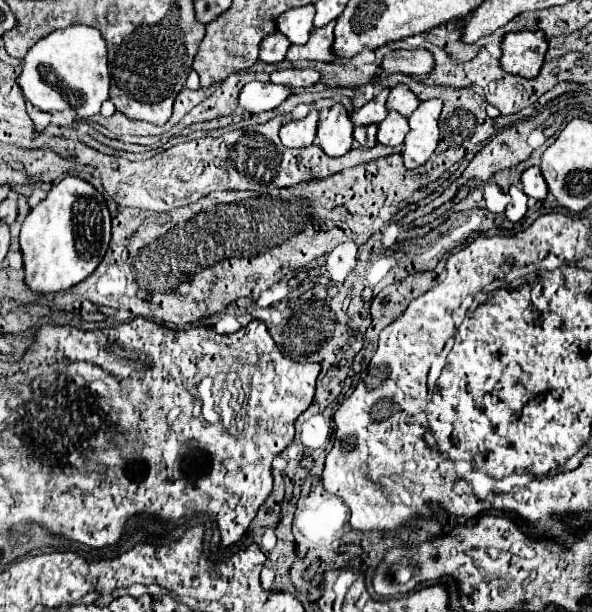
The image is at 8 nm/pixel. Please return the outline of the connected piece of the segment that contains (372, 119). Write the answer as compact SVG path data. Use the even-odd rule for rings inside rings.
M383 87L383 91L373 101L365 103L361 109L355 109L355 113L351 115L353 123L355 125L371 125L371 123L379 125L387 117L387 113L389 113L387 105L385 105L389 91L391 91L389 87Z

